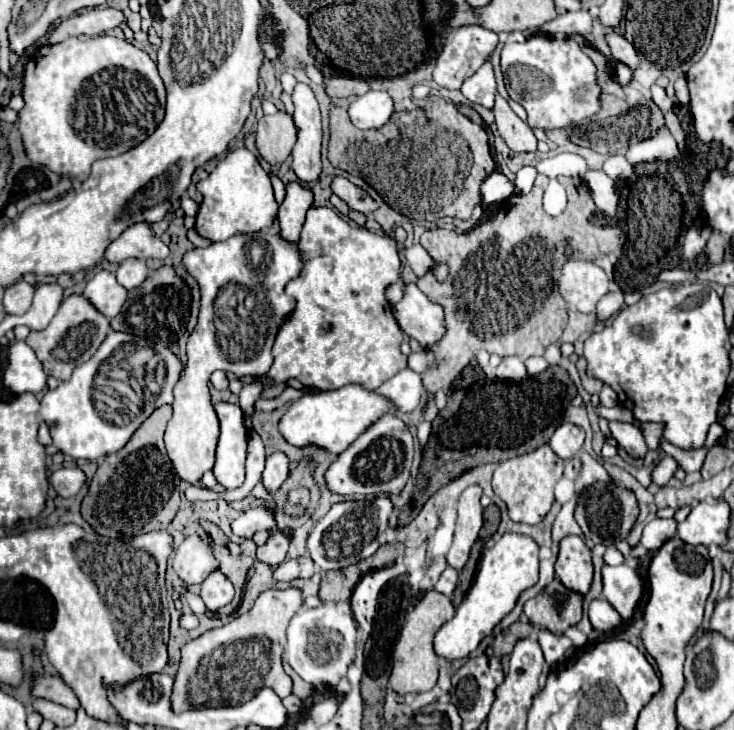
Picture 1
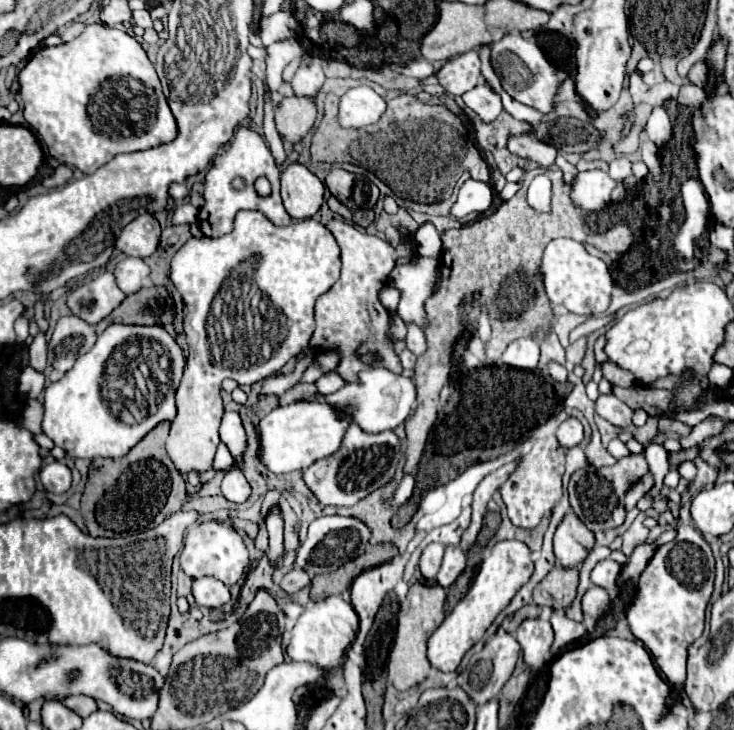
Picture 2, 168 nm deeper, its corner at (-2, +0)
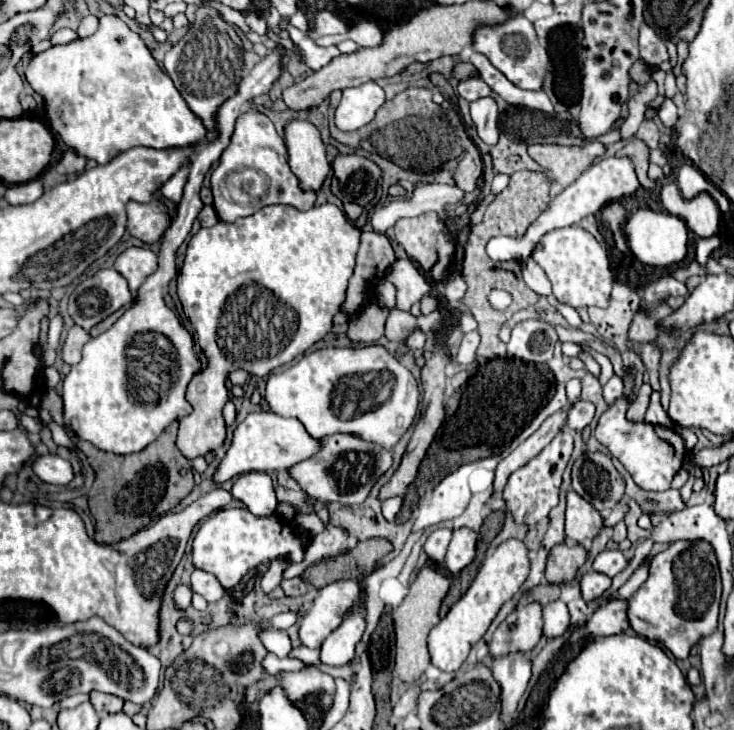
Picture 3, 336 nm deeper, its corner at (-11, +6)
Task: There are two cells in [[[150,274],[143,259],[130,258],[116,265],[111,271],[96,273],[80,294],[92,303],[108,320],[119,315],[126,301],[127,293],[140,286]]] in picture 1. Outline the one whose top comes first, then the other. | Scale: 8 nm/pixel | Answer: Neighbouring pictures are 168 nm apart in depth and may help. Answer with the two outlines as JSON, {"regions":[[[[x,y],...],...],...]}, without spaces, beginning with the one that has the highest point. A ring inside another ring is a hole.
{"regions":[[[[135,258],[126,259],[116,265],[114,272],[118,283],[128,291],[140,286],[150,274],[147,262],[143,259]]],[[[111,269],[111,271],[96,273],[86,283],[84,290],[81,289],[80,294],[88,299],[88,302],[92,303],[104,318],[110,320],[119,315],[128,292],[118,283],[116,274]]]]}

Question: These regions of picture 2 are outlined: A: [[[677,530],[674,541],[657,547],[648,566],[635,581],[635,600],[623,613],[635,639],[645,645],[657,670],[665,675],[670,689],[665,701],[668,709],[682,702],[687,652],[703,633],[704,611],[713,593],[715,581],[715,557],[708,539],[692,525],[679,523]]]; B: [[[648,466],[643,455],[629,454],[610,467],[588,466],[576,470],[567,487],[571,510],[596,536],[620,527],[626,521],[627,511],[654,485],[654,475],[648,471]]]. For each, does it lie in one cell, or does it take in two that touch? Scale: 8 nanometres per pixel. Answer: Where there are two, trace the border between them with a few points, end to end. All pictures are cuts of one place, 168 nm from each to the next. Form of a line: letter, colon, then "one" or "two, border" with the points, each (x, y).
A: one
B: two, border (648, 472), (638, 479), (625, 494), (623, 505), (627, 510)

